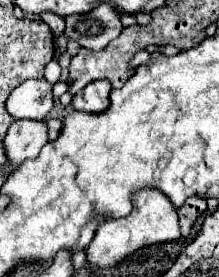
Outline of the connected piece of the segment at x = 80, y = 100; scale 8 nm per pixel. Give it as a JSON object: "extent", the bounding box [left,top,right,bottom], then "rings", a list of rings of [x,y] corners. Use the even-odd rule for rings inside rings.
{"extent":[71,79,111,115],"rings":[[[105,79],[89,83],[85,89],[81,89],[73,97],[71,107],[75,111],[81,111],[81,113],[95,113],[95,115],[99,115],[99,113],[109,109],[109,93],[111,93],[111,83],[107,83]]]}

